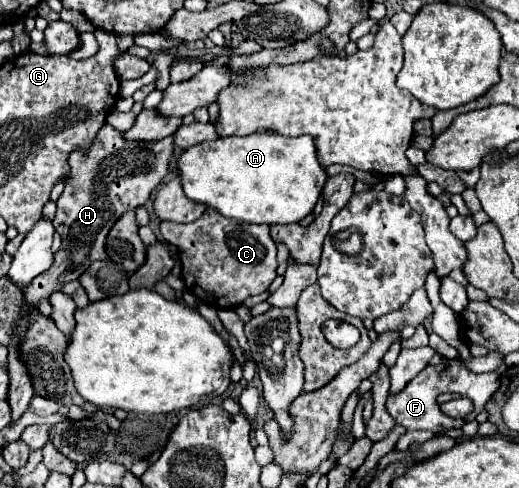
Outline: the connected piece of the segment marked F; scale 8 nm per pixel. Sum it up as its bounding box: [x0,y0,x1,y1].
[384,358,500,435]

